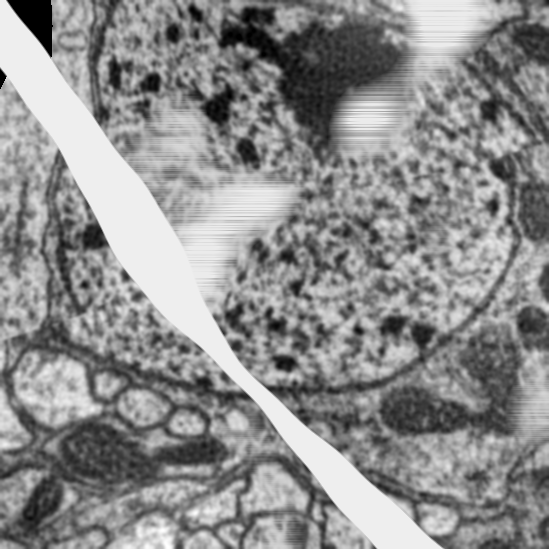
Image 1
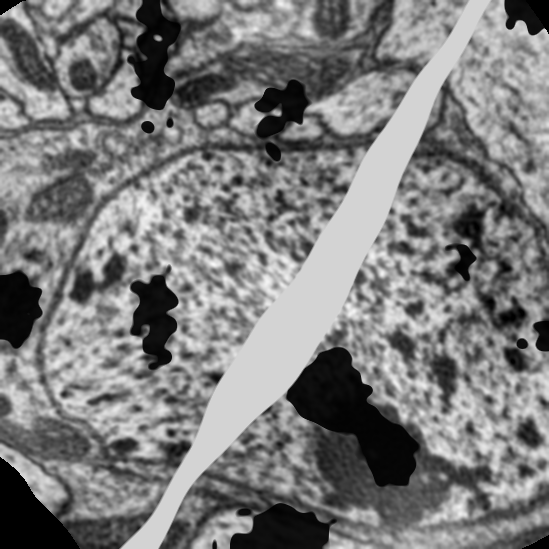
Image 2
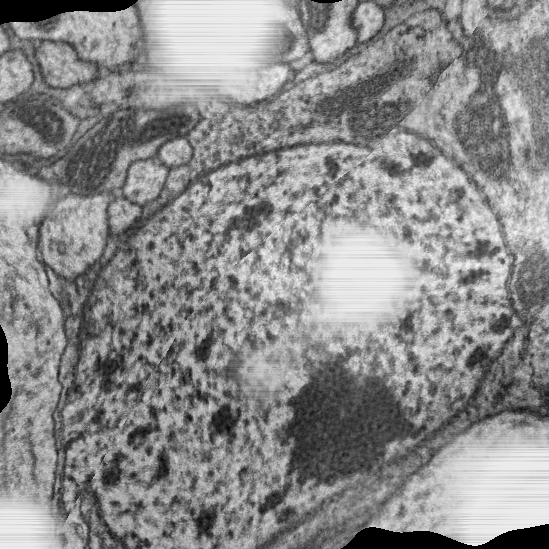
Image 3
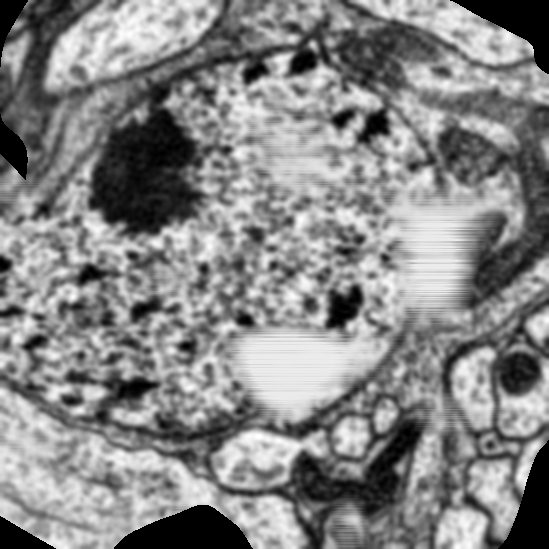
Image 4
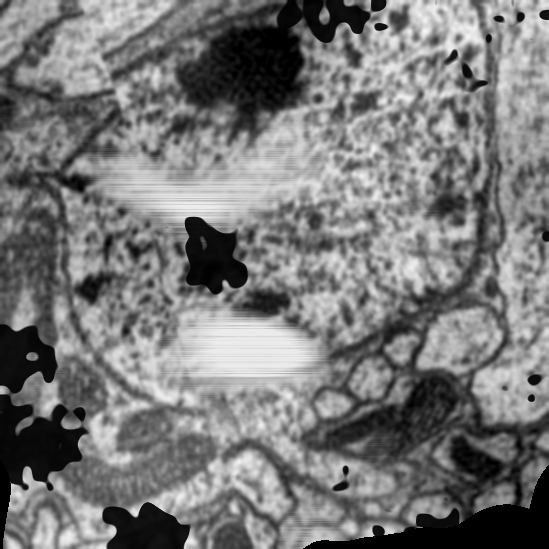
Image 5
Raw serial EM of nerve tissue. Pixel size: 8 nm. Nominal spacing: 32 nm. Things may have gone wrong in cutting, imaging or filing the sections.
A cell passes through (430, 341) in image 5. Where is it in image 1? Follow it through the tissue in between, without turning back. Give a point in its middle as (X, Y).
(53, 391)

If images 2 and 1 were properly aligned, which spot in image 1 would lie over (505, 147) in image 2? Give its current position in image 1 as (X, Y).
(35, 269)

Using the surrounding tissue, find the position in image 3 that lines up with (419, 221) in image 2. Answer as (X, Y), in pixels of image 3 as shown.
(128, 330)

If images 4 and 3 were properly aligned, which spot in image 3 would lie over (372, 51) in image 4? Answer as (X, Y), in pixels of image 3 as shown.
(543, 276)

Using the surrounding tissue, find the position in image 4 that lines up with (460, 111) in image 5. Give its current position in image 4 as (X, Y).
(31, 361)

